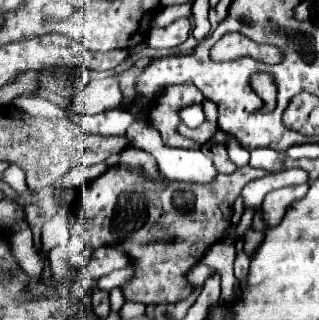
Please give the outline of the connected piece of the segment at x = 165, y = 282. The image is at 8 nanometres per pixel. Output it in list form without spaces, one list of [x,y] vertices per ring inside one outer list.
[[[121,165],[111,167],[91,183],[79,189],[81,209],[77,213],[79,233],[83,245],[71,249],[69,263],[81,269],[91,253],[101,245],[117,247],[127,253],[135,265],[135,277],[123,287],[127,301],[139,303],[175,303],[185,299],[193,287],[185,281],[187,267],[195,267],[205,251],[219,241],[221,233],[229,227],[233,203],[243,187],[259,177],[271,175],[269,171],[241,167],[231,175],[217,175],[209,187],[197,183],[173,183],[169,179],[145,179],[141,171]]]

